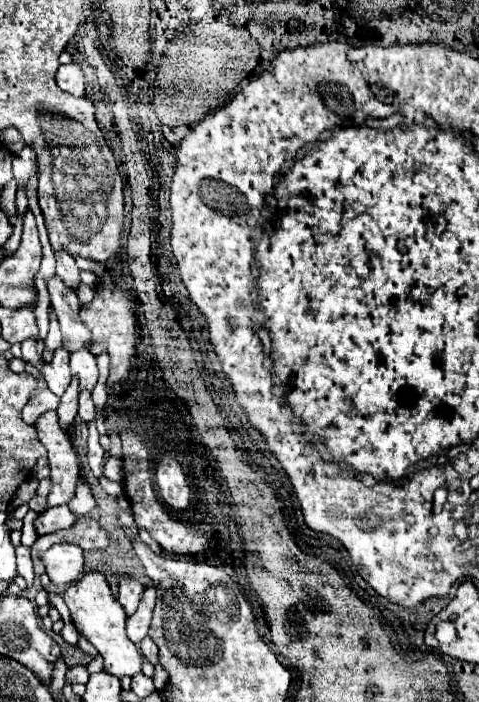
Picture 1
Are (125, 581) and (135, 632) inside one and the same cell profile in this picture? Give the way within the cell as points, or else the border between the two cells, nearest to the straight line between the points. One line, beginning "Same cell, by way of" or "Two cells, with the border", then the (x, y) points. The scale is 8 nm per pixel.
Two cells, with the border (128, 616), (133, 615), (133, 613), (137, 610), (139, 601), (141, 600), (141, 595), (144, 591), (144, 586)

